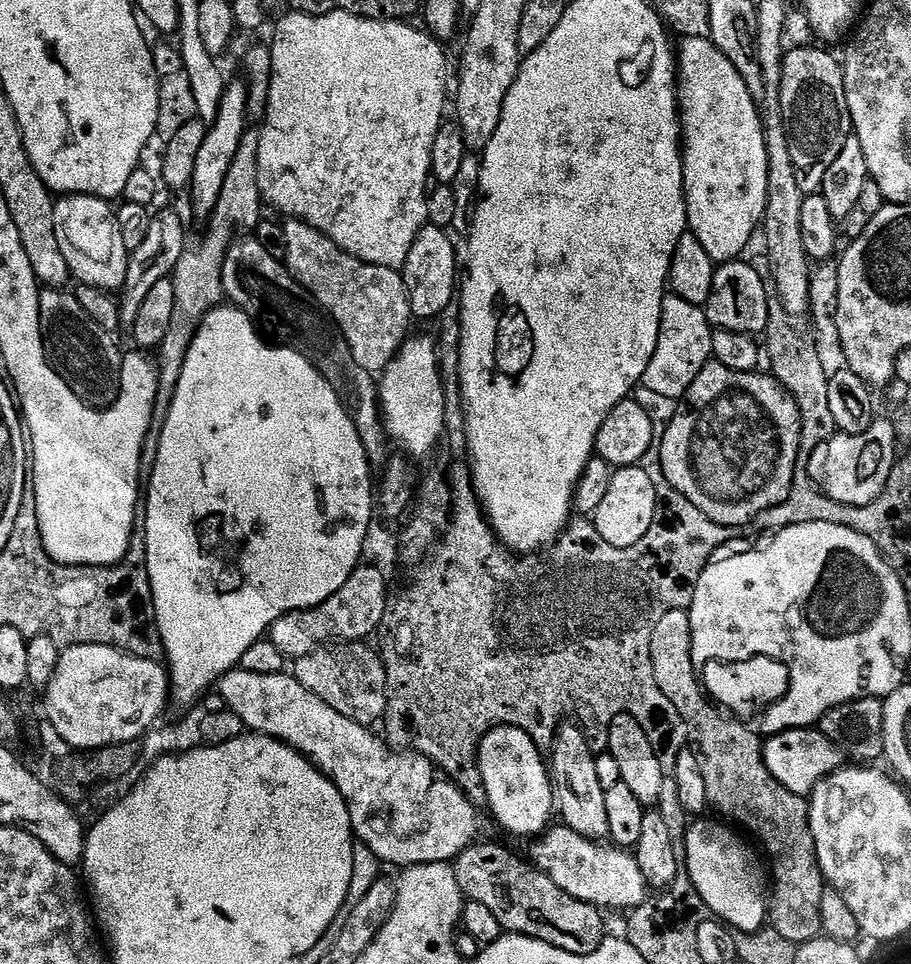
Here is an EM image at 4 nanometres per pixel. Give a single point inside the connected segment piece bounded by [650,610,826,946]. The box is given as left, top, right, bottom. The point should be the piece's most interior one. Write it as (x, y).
(738, 782)

